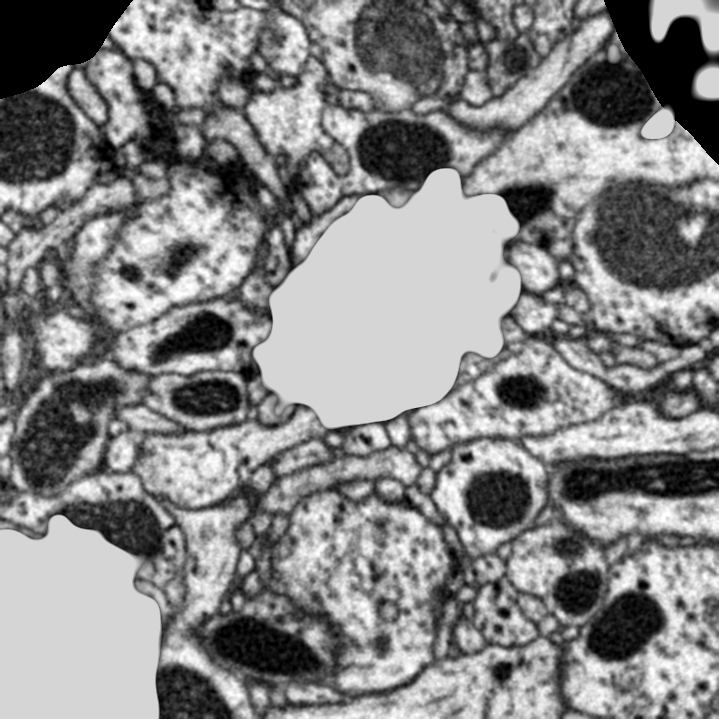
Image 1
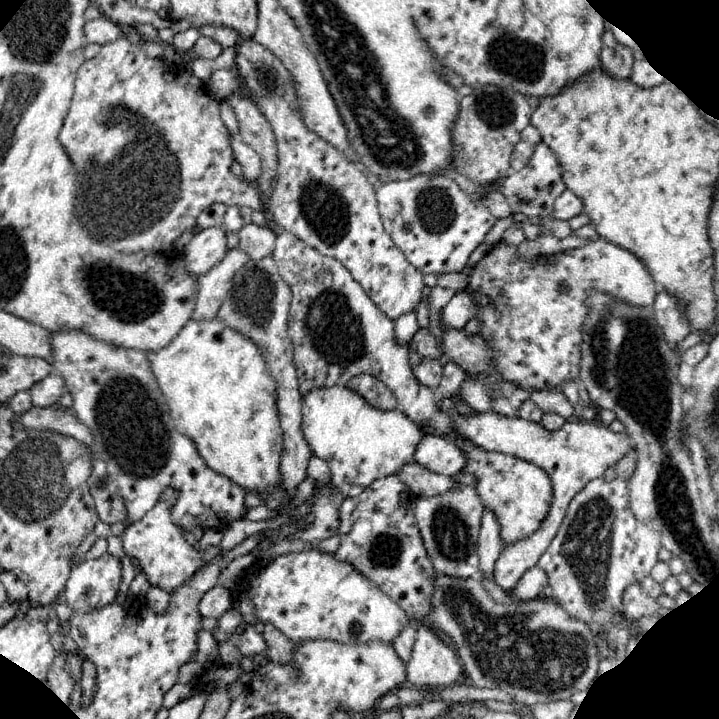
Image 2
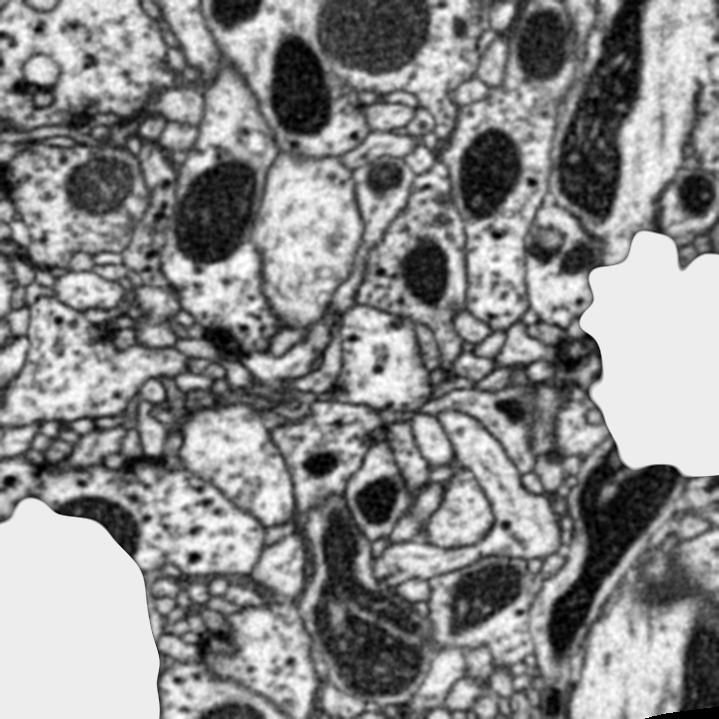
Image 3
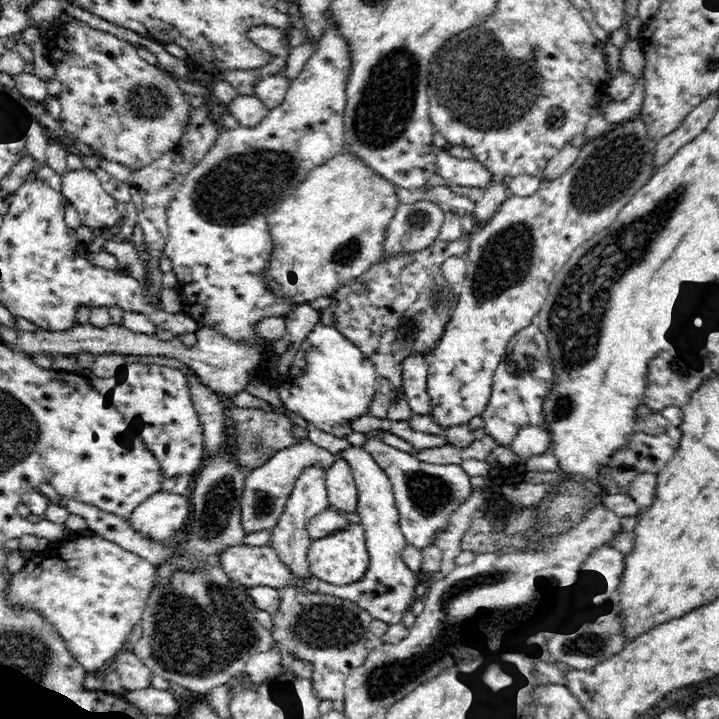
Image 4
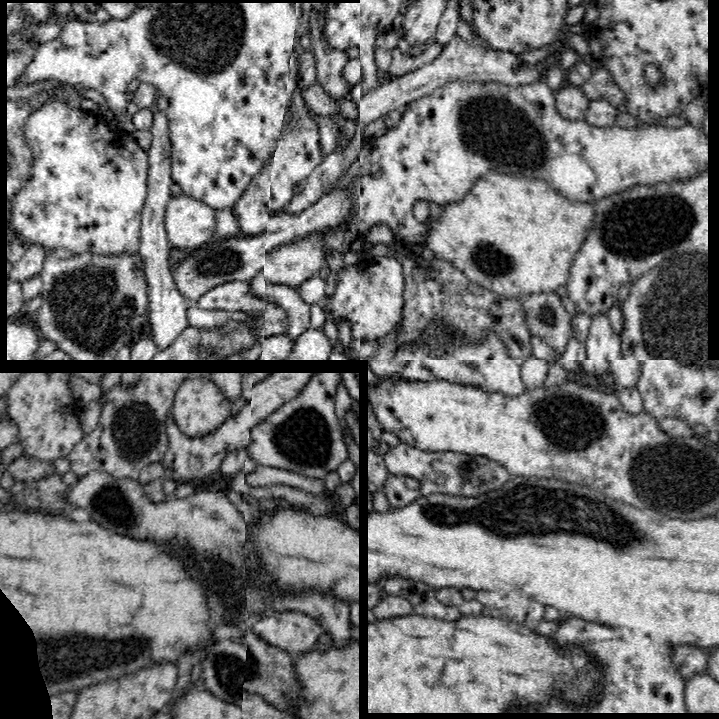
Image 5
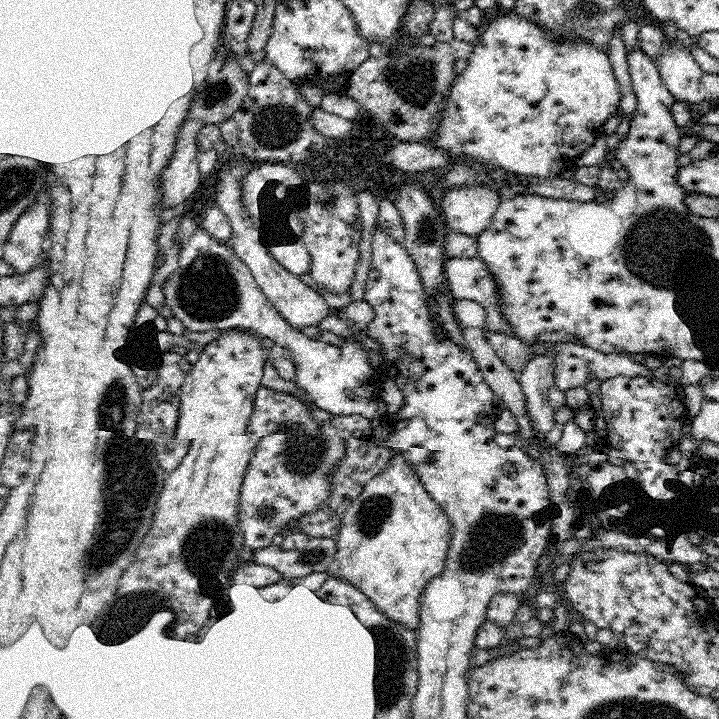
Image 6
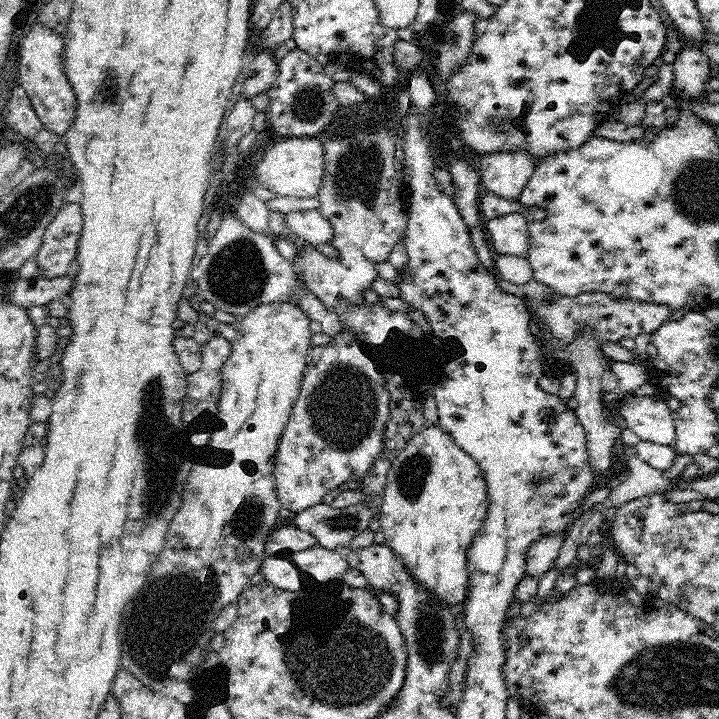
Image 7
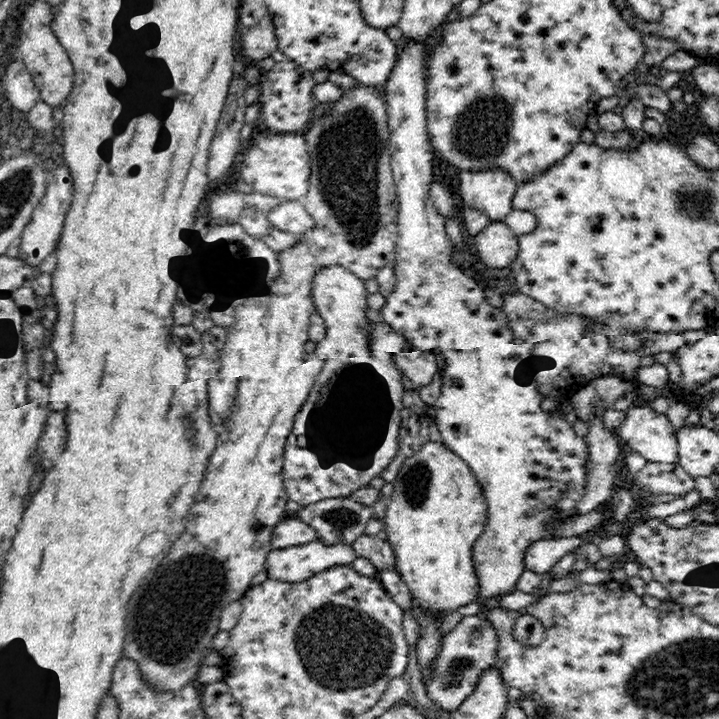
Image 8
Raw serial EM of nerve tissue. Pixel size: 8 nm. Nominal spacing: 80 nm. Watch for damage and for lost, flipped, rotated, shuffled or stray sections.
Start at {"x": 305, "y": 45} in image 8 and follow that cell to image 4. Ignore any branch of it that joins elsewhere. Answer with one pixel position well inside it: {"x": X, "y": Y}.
{"x": 256, "y": 704}

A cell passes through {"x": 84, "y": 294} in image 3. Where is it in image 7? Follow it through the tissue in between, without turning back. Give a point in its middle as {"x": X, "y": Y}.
{"x": 648, "y": 417}

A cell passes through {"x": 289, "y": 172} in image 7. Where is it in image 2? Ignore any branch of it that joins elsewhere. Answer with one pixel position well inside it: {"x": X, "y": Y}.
{"x": 518, "y": 494}

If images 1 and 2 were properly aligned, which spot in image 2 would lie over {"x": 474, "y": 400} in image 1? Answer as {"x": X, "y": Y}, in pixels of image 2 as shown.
{"x": 356, "y": 250}

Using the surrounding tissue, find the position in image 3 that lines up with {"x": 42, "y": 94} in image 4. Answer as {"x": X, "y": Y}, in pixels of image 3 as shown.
{"x": 9, "y": 230}

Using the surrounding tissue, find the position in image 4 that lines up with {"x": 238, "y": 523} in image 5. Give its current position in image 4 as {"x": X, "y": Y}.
{"x": 469, "y": 575}

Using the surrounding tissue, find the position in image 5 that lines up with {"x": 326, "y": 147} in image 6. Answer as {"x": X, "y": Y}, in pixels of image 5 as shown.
{"x": 152, "y": 377}

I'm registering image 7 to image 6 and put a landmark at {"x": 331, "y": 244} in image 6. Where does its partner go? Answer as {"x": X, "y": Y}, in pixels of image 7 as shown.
{"x": 364, "y": 219}

